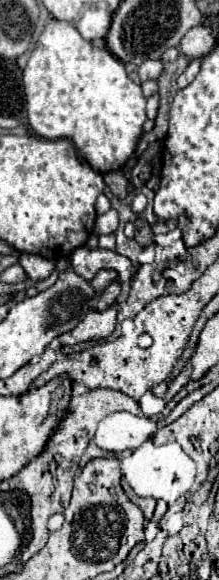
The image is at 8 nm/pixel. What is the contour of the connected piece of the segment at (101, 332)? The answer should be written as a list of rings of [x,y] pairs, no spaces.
[[[110,306],[106,312],[88,312],[74,330],[60,334],[58,340],[64,346],[76,346],[88,340],[104,340],[114,332],[114,326],[116,326],[116,308]]]

